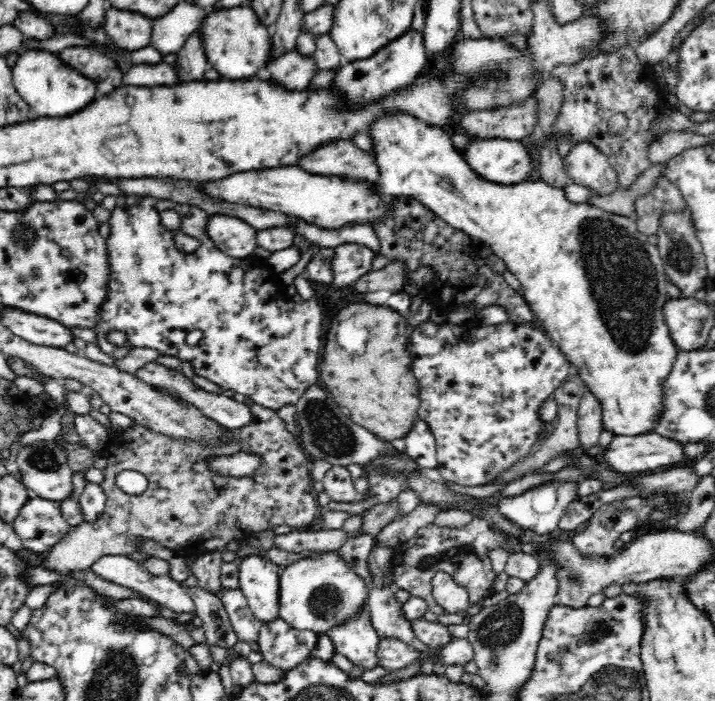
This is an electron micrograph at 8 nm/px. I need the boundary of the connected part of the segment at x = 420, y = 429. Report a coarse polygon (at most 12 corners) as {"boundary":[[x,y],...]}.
{"boundary":[[417,418],[403,438],[404,453],[419,467],[437,468],[437,446]]}

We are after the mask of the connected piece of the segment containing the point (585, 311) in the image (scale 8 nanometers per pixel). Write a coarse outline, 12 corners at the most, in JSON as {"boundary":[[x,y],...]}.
{"boundary":[[401,112],[384,196],[489,246],[603,407],[651,433],[679,349],[634,218],[498,184]]}

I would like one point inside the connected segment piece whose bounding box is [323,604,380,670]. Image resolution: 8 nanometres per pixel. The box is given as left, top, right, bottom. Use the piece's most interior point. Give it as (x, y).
(357, 639)

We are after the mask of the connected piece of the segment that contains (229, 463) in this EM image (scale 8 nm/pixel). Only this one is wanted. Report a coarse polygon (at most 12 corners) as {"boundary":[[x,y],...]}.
{"boundary":[[258,453],[213,456],[208,466],[224,477],[250,477]]}

